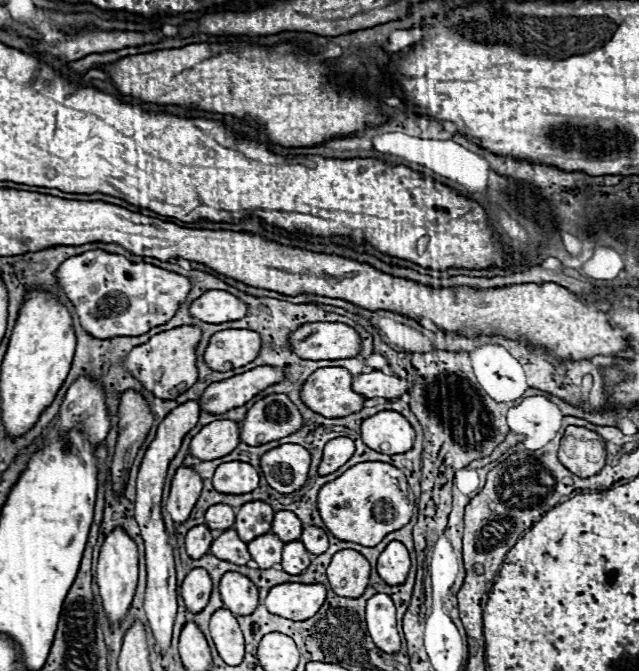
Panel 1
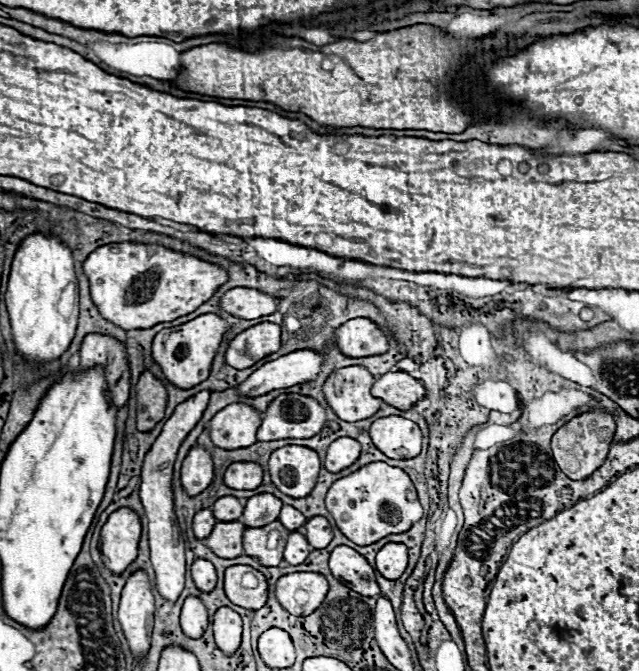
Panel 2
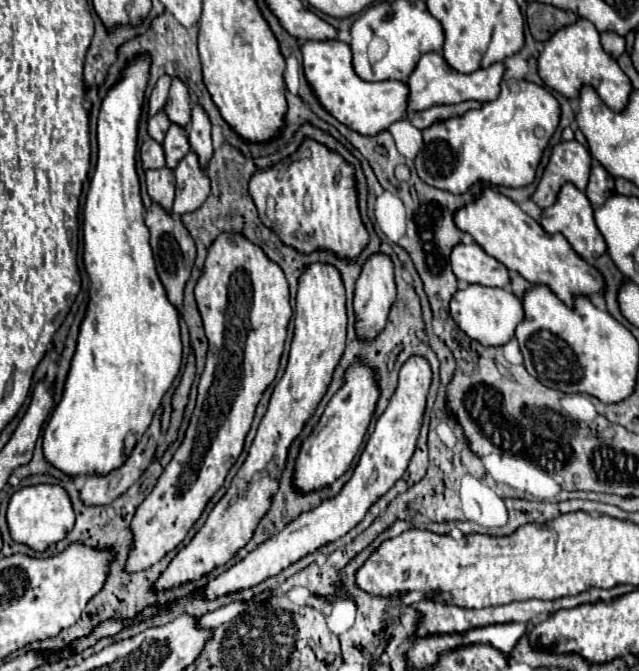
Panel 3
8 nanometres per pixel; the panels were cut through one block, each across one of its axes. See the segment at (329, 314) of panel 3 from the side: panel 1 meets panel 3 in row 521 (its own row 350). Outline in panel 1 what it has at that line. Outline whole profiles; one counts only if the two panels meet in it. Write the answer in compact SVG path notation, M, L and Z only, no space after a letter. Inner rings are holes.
M222 330L210 338L204 362L216 372L228 372L252 362L262 348L262 338L254 330Z

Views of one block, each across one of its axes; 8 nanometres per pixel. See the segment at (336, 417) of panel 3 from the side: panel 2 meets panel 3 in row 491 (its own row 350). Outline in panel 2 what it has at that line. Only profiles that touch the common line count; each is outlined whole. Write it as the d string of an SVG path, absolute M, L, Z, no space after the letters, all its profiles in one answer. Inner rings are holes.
M296 350L278 360L266 362L260 370L238 384L236 390L244 396L256 398L278 388L290 388L294 384L306 384L316 380L322 368L322 354L316 350Z

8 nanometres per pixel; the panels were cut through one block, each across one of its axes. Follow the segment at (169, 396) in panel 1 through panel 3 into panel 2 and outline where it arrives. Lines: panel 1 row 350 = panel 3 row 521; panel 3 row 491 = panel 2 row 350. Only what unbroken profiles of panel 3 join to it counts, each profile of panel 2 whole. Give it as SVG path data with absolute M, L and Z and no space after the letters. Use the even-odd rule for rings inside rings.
M202 314L186 324L164 328L156 334L152 342L152 358L162 366L162 372L166 378L178 386L178 388L192 388L200 382L204 382L210 374L212 360L216 356L216 350L228 330L228 322L218 314Z

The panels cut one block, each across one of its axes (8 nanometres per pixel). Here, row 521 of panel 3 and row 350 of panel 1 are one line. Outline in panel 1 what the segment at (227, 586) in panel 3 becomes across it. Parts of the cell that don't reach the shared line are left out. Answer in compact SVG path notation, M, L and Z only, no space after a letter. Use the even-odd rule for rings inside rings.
M342 322L302 324L290 336L290 344L294 354L304 360L344 360L362 350L360 334Z

